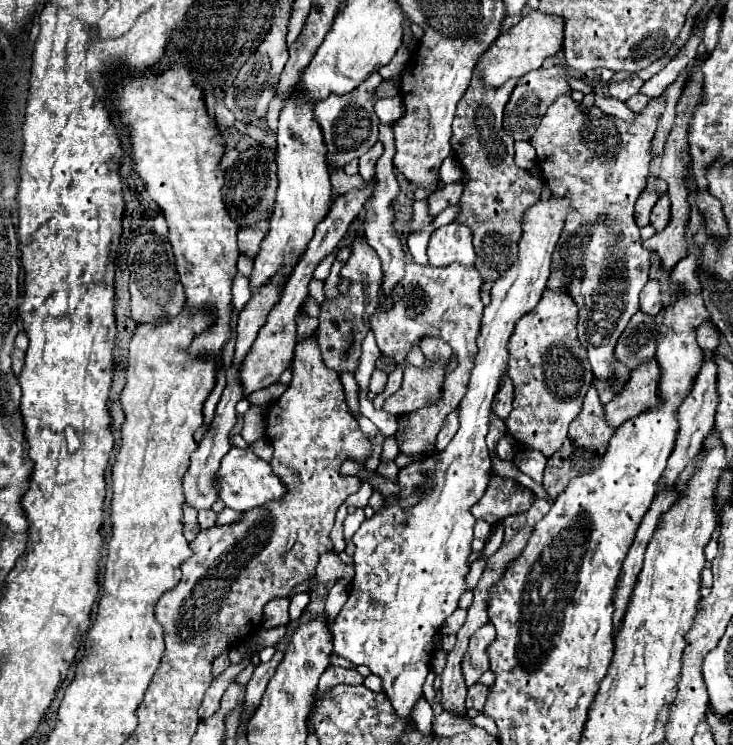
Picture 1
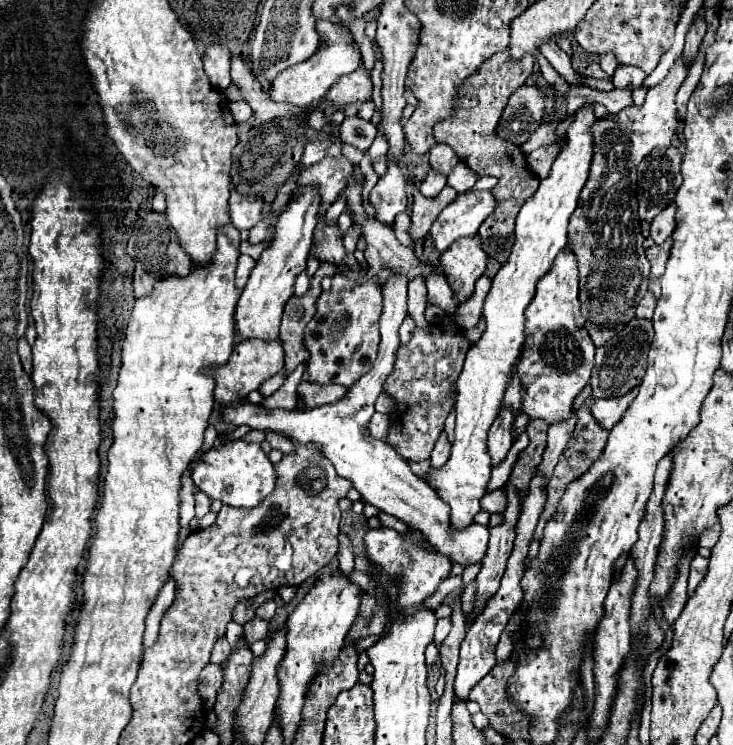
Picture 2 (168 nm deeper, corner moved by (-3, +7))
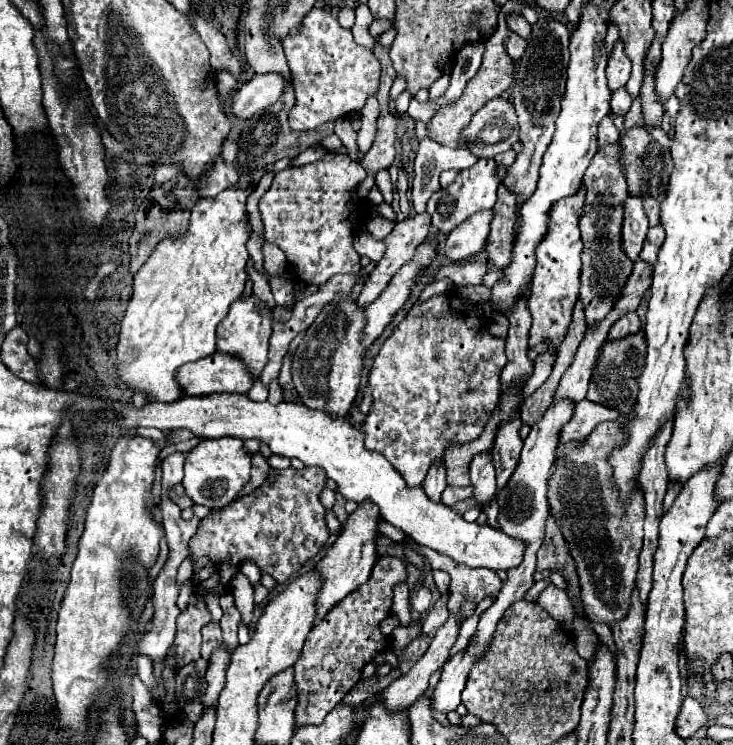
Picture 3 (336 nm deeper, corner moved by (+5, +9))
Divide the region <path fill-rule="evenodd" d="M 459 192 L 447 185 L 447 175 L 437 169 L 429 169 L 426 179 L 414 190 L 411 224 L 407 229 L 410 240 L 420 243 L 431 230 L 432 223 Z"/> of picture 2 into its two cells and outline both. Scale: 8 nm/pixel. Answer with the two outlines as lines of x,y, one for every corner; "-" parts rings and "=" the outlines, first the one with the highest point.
429,169
426,179
419,186
420,193
427,197
436,197
447,185
447,175
437,169
=
446,185
436,197
423,196
420,189
414,190
411,224
407,229
407,235
414,244
424,240
431,230
432,223
440,215
440,211
452,203
458,193
449,185

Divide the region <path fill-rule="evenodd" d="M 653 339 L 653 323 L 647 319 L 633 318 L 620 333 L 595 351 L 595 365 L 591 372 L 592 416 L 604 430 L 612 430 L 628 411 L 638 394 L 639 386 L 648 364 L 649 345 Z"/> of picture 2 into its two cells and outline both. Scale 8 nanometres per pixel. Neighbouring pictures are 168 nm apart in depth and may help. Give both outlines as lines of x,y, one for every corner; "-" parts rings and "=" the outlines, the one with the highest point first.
633,318
620,333
595,351
595,365
591,372
591,397
594,399
618,398
639,386
648,364
649,345
653,339
653,323
=
634,387
630,393
618,398
594,399
591,405
591,413
595,417
596,423
599,423
604,430
612,430
628,411
637,394
637,387

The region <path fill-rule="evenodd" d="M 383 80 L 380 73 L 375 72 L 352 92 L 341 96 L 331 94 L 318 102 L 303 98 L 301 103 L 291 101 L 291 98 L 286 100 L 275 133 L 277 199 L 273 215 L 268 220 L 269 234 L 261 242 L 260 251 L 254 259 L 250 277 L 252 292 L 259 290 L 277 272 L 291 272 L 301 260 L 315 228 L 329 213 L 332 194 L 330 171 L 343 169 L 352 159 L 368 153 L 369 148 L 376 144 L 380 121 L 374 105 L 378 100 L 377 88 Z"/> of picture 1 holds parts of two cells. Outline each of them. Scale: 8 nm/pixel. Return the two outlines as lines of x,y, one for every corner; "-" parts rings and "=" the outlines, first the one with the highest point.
375,72
352,92
341,96
331,94
324,100
316,102
314,117
322,129
322,137
327,146
326,160
329,171
343,169
352,159
368,153
369,148
376,144
380,121
375,114
374,105
378,100
377,88
381,86
383,80
380,73
=
288,98
281,110
276,130
277,138
277,199
270,223
269,234
261,242
261,248
254,259
254,268
250,277
251,291
259,290
277,272
291,272
301,260
307,244
314,235
318,223
329,213
332,183
326,156
327,146
322,137
322,129
314,117
314,100
301,98
291,101

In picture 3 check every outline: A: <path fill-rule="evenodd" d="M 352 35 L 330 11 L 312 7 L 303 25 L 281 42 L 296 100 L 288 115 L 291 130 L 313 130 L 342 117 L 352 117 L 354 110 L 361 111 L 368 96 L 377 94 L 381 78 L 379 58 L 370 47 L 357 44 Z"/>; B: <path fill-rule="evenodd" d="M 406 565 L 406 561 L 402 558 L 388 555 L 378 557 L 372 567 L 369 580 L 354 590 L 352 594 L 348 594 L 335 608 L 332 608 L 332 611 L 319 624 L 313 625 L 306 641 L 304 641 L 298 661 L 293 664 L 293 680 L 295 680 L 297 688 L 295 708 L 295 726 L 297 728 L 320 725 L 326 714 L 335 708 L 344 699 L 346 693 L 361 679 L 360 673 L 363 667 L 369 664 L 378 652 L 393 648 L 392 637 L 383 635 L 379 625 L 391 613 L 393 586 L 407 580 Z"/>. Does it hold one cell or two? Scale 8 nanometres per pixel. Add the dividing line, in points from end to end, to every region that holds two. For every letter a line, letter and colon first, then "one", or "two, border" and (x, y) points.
A: one
B: one

